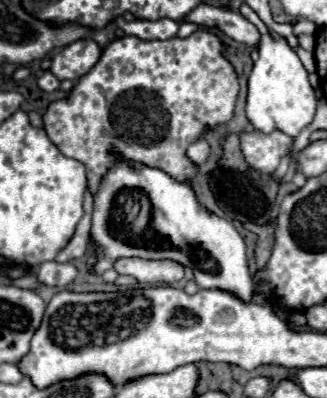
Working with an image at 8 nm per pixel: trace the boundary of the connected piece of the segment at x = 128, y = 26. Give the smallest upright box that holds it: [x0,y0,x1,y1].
[116,17,178,39]

